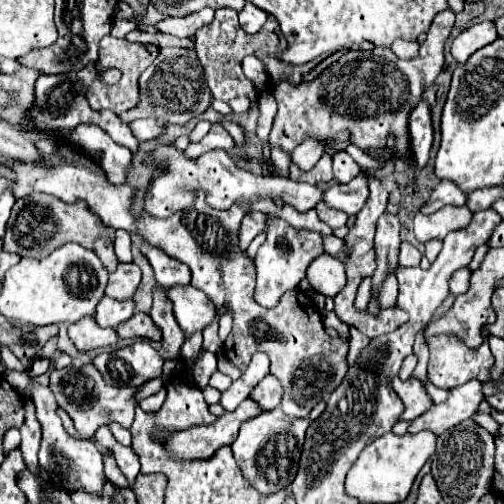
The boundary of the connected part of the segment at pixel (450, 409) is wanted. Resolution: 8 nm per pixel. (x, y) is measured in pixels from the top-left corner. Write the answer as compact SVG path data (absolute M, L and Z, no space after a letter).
M469 381L449 391L449 399L441 405L431 405L429 411L411 421L407 433L419 433L423 429L441 435L443 431L459 425L461 421L475 415L479 403L483 401L481 383Z

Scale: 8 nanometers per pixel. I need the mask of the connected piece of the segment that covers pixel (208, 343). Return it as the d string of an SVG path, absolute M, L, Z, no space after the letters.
M216 311L215 319L210 324L210 326L207 326L202 332L203 336L202 348L212 353L217 353L222 347L222 342L218 336L219 317L220 314L218 311Z

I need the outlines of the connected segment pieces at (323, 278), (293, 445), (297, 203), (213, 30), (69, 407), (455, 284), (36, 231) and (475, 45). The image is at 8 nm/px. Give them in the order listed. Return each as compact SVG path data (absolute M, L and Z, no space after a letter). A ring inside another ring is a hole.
M323 253L309 265L307 281L317 293L335 297L337 291L341 291L345 285L345 265L339 259Z
M273 409L245 421L245 429L239 431L237 441L233 443L233 457L245 479L249 479L261 495L281 491L293 481L293 471L297 471L297 459L301 455L301 443L305 441L307 427L307 419L289 419L281 409Z
M165 145L165 147L155 149L151 159L153 159L153 169L157 169L161 161L169 161L169 169L163 171L161 177L157 177L153 181L151 189L145 195L145 209L149 213L161 217L161 219L173 215L175 211L181 211L189 203L193 203L197 189L207 191L207 203L211 207L217 207L217 209L231 207L233 203L247 205L249 201L255 201L261 197L279 197L283 203L287 203L287 205L291 205L303 213L303 211L309 211L317 203L323 201L323 189L321 187L309 185L309 183L297 183L291 179L275 177L275 175L269 175L269 177L253 175L245 169L239 169L223 149L209 151L197 159L187 159L173 145Z
M217 9L213 21L195 33L195 51L199 55L203 69L205 69L205 77L207 77L209 87L215 89L215 99L225 101L235 113L245 113L249 109L249 103L259 99L259 91L253 85L245 87L245 73L241 69L241 61L245 55L259 53L259 57L265 59L263 65L265 65L265 71L269 75L269 87L273 83L277 83L279 79L289 81L289 83L297 83L297 65L281 63L275 57L277 53L281 53L281 49L285 49L285 41L281 41L275 33L247 35L245 31L241 31L237 16L238 12L233 9Z
M83 365L83 367L65 367L59 371L51 371L51 383L49 383L57 405L67 411L67 415L73 419L75 429L81 435L91 437L101 425L109 423L119 423L125 429L131 427L133 415L135 415L135 393L137 389L133 387L113 387L107 385L101 377L101 373L93 365Z
M467 267L455 271L452 276L452 281L450 281L450 290L453 295L458 296L467 291L467 287L469 287L469 277L471 277L471 271L469 271Z
M31 193L27 197L21 197L15 201L9 223L7 223L7 233L3 237L3 249L11 253L31 253L37 259L47 257L53 249L65 245L65 243L79 243L85 249L91 249L103 263L103 267L113 273L117 269L117 257L113 253L113 239L115 231L111 227L105 227L101 219L95 219L95 215L89 215L85 207L73 205L69 207L67 203L61 203L61 199L45 193Z
M491 21L477 23L465 31L461 31L451 43L451 55L457 63L465 63L477 49L493 43L497 39L495 25Z

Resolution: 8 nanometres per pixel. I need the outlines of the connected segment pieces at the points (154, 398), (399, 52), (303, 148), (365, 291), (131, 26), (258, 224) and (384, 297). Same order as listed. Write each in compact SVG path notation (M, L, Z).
M159 391L159 393L155 393L155 395L151 395L151 397L143 399L143 401L139 401L139 407L143 411L147 411L147 413L159 411L161 405L163 405L163 401L165 401L165 395L167 395L167 391Z
M395 41L391 45L391 51L399 59L411 59L413 55L417 55L417 47L419 47L419 43L415 43L415 41Z
M307 137L305 143L301 143L301 145L291 153L291 159L295 161L295 165L299 165L299 169L309 171L309 169L319 161L321 155L323 155L323 139Z
M365 279L357 291L357 299L355 299L357 309L367 309L371 299L373 299L373 283L369 279Z
M115 19L110 34L116 38L125 38L127 33L136 29L136 23L130 20Z
M247 213L245 219L241 221L241 227L239 227L239 249L247 249L249 243L265 229L265 223L267 223L267 215L265 213Z
M390 275L379 289L379 303L381 308L393 307L397 303L398 282L394 275Z

